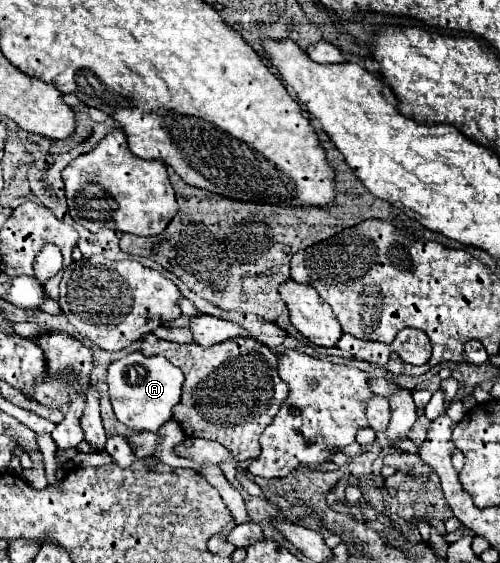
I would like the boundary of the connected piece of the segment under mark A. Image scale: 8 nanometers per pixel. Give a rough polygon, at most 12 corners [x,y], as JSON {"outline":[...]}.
{"outline":[[135,350],[109,366],[113,412],[133,430],[173,420],[183,372]]}

